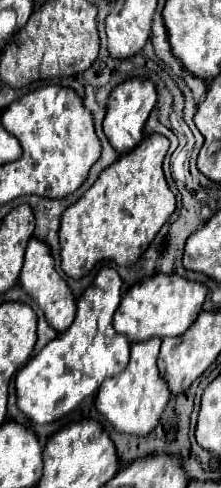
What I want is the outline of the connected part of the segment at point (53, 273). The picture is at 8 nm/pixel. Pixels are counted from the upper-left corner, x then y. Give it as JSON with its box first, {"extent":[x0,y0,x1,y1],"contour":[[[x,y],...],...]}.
{"extent":[19,238,75,332],"contour":[[[37,238],[29,240],[27,250],[25,250],[25,262],[23,262],[23,268],[21,268],[19,282],[21,282],[23,290],[39,304],[39,308],[43,310],[47,322],[57,332],[63,332],[63,330],[67,330],[71,326],[71,322],[75,318],[75,296],[71,294],[67,282],[57,274],[55,262],[51,258],[51,250],[49,250],[49,246],[45,246],[45,242],[41,242]]]}

